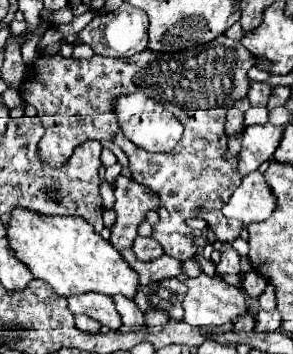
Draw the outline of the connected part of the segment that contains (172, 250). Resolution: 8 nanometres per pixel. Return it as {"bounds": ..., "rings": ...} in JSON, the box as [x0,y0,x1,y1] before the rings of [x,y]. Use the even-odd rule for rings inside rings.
{"bounds":[20,35,256,261],"rings":[[[220,35],[206,45],[176,53],[154,53],[146,49],[130,59],[110,59],[98,55],[90,59],[64,59],[56,53],[42,55],[26,65],[20,95],[24,103],[36,107],[46,129],[38,143],[38,159],[44,165],[64,165],[66,159],[72,157],[74,149],[90,139],[116,143],[130,161],[134,181],[150,187],[160,199],[160,223],[154,225],[152,237],[162,243],[166,255],[186,261],[196,255],[192,229],[186,225],[188,219],[202,217],[220,243],[232,243],[244,229],[240,221],[226,219],[222,215],[222,207],[242,179],[234,173],[238,157],[224,157],[228,150],[224,121],[228,107],[246,97],[250,83],[246,71],[254,65],[256,61],[248,49],[226,35]],[[126,93],[146,93],[148,97],[154,97],[154,101],[158,101],[164,109],[170,109],[172,115],[184,125],[184,135],[171,152],[142,153],[142,149],[122,137],[122,129],[114,113],[114,99]]]}

